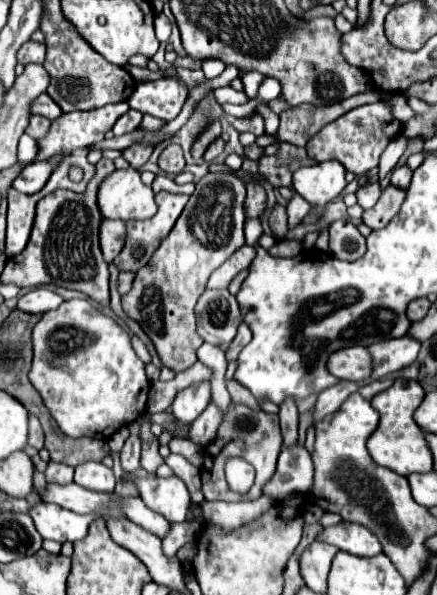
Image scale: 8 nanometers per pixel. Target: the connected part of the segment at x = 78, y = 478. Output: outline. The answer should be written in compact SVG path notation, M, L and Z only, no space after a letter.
M82 463L76 467L74 483L92 489L92 491L114 491L114 475L112 469L102 463Z

